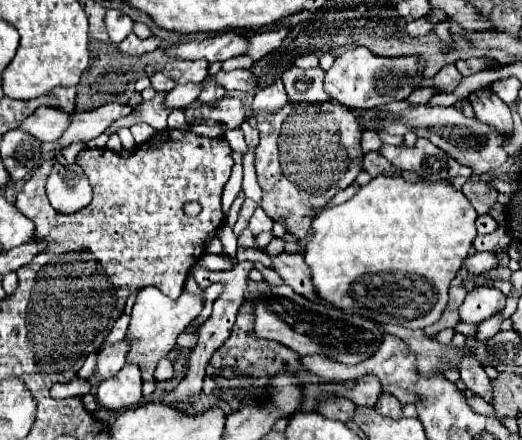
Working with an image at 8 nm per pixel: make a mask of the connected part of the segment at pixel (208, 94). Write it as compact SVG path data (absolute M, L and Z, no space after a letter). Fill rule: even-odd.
M207 82L207 84L205 84L205 88L203 88L203 92L197 96L197 102L199 102L199 104L201 104L201 102L203 102L203 104L211 104L211 102L215 102L215 100L223 98L223 96L225 96L223 86Z

